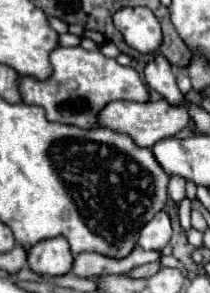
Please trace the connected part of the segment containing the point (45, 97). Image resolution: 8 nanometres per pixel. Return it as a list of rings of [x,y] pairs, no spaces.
[[[57,46],[51,56],[53,74],[47,80],[37,80],[33,76],[19,76],[19,92],[27,104],[43,106],[47,120],[73,124],[79,128],[93,128],[97,124],[97,112],[111,100],[133,100],[147,102],[149,90],[137,70],[129,66],[119,66],[113,58],[103,56],[99,50],[85,50],[81,46],[63,48]]]

